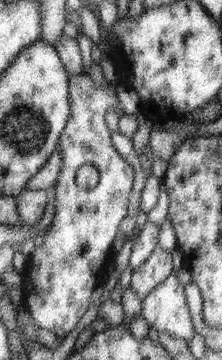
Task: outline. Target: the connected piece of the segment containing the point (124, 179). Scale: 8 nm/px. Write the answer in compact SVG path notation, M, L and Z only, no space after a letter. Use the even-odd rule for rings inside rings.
M70 75L70 99L72 100L72 118L69 120L63 135L60 138L59 148L63 155L63 168L57 184L54 185L55 216L45 239L38 242L33 255L26 260L21 272L23 287L23 302L29 308L34 322L39 329L47 329L57 335L60 340L73 333L84 319L86 312L92 308L91 298L93 290L102 285L107 275L108 262L110 262L117 249L119 224L123 218L129 216L129 196L135 182L135 168L121 157L113 148L111 142L111 129L107 125L107 112L117 108L121 99L114 89L115 85L109 83L107 87L93 82L91 75ZM92 164L101 173L99 184L93 190L85 190L76 183L76 174L80 166Z

